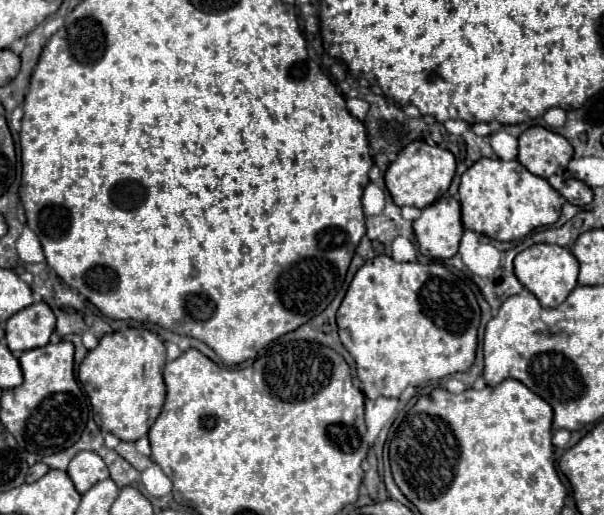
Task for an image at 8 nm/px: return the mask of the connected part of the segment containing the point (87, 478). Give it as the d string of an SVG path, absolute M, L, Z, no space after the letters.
M79 452L69 462L67 474L73 480L79 494L87 492L97 482L109 478L109 470L107 470L103 458L99 454L95 454L95 452Z

